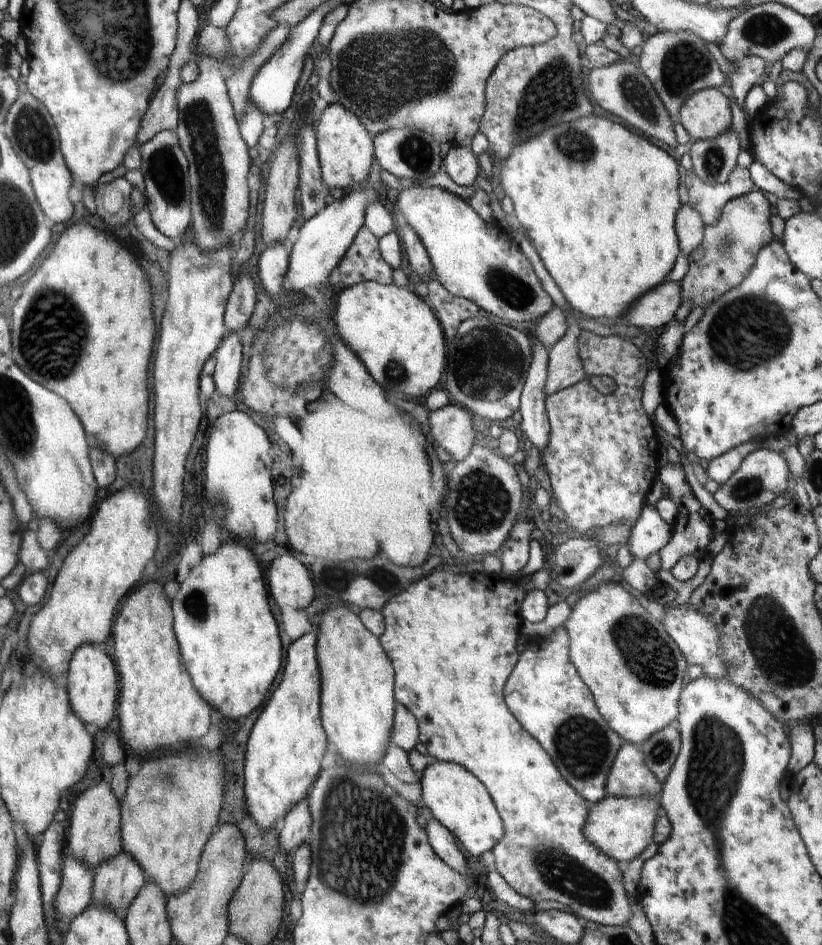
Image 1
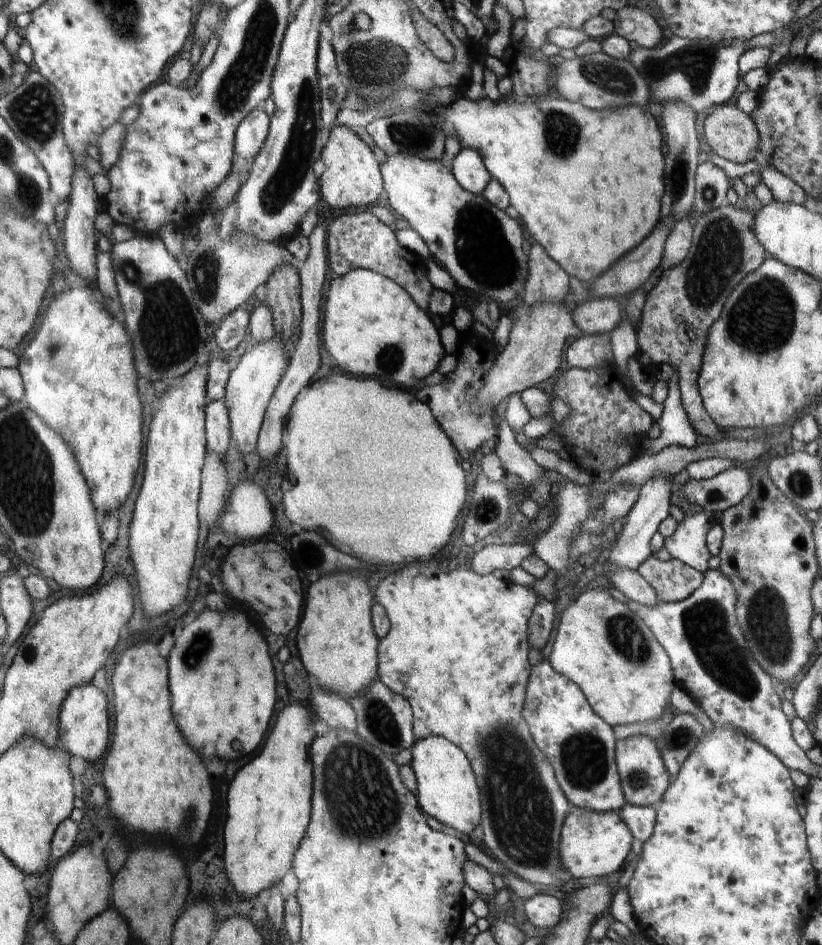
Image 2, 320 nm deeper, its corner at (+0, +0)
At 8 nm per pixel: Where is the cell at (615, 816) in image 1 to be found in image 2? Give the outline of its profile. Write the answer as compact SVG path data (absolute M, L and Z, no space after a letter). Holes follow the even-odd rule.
M571 806L561 828L559 859L571 878L576 880L610 876L627 862L632 839L617 812L598 812Z

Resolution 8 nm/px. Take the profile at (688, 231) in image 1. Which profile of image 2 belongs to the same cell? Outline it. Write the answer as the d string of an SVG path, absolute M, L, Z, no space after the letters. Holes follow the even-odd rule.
M687 217L674 222L663 248L660 268L665 271L678 266L688 254L692 237L693 227Z

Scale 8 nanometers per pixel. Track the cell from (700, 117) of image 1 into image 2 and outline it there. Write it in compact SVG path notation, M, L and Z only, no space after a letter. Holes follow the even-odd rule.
M720 105L705 120L704 134L707 138L710 153L716 153L726 160L745 163L754 160L759 150L759 132L750 115L744 114L737 106Z

